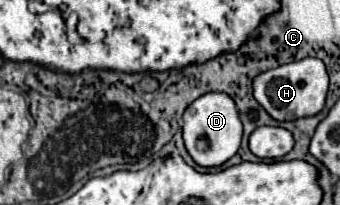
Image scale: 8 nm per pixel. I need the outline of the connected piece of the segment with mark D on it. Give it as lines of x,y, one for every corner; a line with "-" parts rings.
208,92
196,98
196,102
192,102
184,110
182,130
184,130
186,150
200,166
224,164
228,158
232,158
238,152
242,140
242,122
236,104
232,102
232,98
228,98
228,94
220,94
220,92

